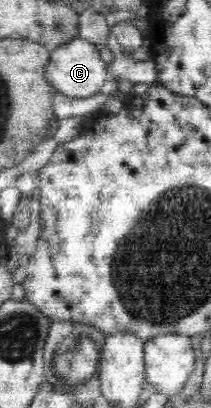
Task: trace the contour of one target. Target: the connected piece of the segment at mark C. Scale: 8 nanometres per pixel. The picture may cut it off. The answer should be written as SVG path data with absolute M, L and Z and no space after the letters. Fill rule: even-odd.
M79 37L70 42L57 46L50 55L49 64L45 69L45 78L49 80L51 88L67 97L91 97L101 91L105 81L110 79L107 75L108 64L101 59L96 44Z

